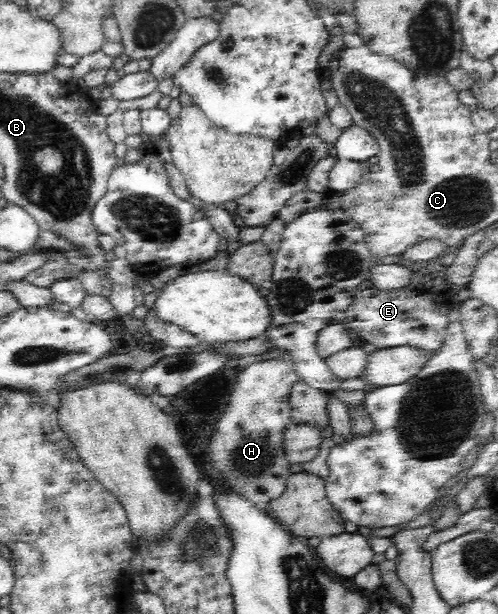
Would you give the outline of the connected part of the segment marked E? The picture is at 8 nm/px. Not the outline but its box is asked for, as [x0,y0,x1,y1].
[342,286,448,351]

